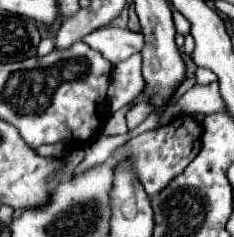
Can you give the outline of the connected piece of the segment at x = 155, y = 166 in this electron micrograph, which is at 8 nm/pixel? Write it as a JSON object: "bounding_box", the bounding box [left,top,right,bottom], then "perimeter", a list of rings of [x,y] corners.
{"bounding_box":[113,116,203,196],"perimeter":[[[177,116],[173,118],[169,124],[165,124],[163,128],[157,128],[153,132],[145,132],[141,136],[131,138],[129,142],[125,142],[123,146],[119,146],[113,152],[113,164],[117,164],[117,160],[121,160],[121,156],[125,156],[125,152],[133,152],[135,160],[133,160],[133,168],[137,168],[137,178],[141,180],[145,192],[149,196],[159,194],[175,176],[179,176],[185,166],[189,166],[195,156],[201,150],[201,134],[203,134],[203,126],[197,118],[193,116]]]}

